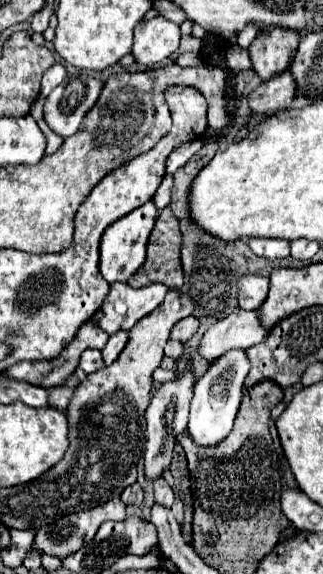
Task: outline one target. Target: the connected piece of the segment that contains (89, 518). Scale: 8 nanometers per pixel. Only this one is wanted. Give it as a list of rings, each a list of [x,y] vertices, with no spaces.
[[[112,498],[100,506],[68,514],[60,524],[44,526],[36,532],[34,544],[40,552],[66,558],[68,554],[86,546],[102,522],[106,520],[124,520],[126,518],[126,504],[122,498]]]

